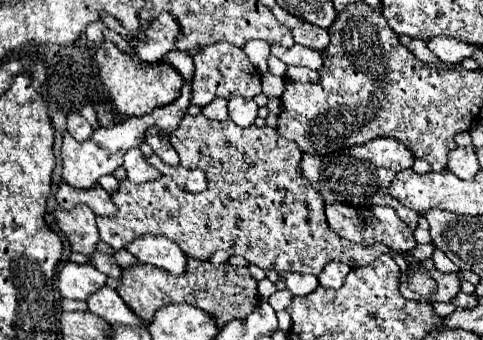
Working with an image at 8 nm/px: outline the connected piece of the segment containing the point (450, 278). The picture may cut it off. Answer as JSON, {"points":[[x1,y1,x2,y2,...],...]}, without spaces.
{"points":[[420,266,422,272,428,272,432,278,438,280,438,290,430,298,430,302,450,302,460,292,460,276,458,274,442,274,438,270,426,270]]}

